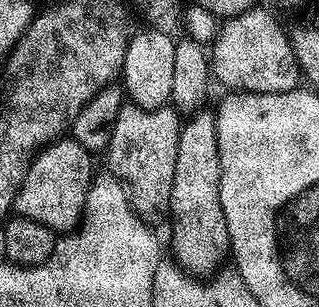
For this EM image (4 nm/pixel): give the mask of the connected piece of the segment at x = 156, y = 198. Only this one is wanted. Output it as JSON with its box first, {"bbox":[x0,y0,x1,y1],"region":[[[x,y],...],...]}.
{"bbox":[105,103,181,227],"region":[[[124,103],[117,115],[117,123],[113,123],[113,135],[105,150],[106,168],[127,188],[127,198],[136,215],[152,227],[158,226],[158,221],[171,212],[180,128],[181,117],[174,108],[142,109]]]}

